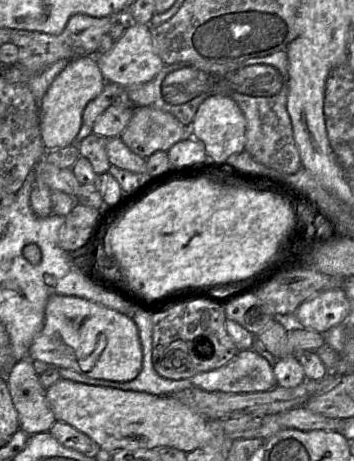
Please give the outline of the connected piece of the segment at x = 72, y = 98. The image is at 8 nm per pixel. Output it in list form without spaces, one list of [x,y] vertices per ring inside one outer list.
[[[84,56],[69,61],[39,103],[40,134],[46,150],[71,145],[82,126],[85,107],[102,92],[105,84],[95,56]]]

